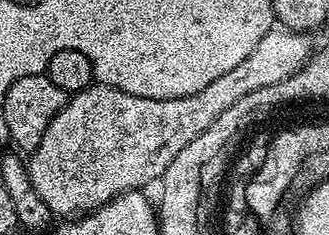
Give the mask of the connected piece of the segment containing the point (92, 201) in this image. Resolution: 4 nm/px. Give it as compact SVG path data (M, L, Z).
M274 26L264 35L262 42L258 42L258 46L254 46L254 50L250 50L250 54L246 54L246 58L242 58L238 66L234 66L234 70L226 70L222 78L214 78L210 86L186 98L142 98L98 83L83 88L47 124L42 141L29 155L28 174L36 192L57 217L75 218L101 208L123 192L144 190L147 189L147 184L155 185L163 177L166 166L170 166L170 162L178 158L178 150L190 146L190 142L194 142L194 138L198 138L198 134L209 128L223 112L230 110L234 102L254 92L261 92L263 88L273 89L304 67L310 55L308 39L303 32Z

